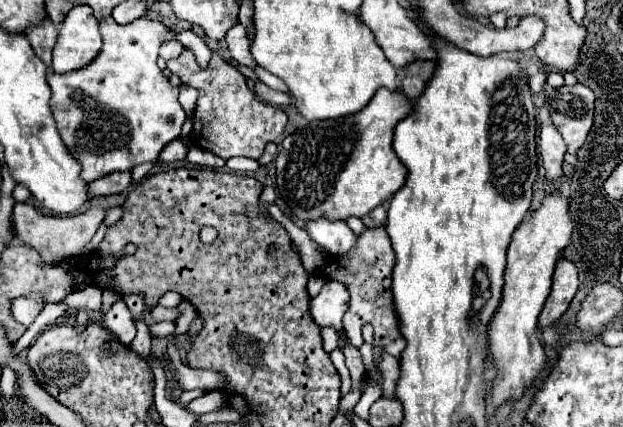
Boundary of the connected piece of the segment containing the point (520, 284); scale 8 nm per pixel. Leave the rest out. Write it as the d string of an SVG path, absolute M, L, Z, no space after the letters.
M559 191L547 195L541 201L539 209L533 211L513 233L513 241L507 249L503 301L489 325L489 359L493 367L503 375L501 379L491 383L491 401L497 407L505 401L519 399L531 387L533 379L545 365L545 351L541 347L541 341L537 339L537 319L551 291L555 263L571 243L571 233L573 219L569 215L569 201Z

